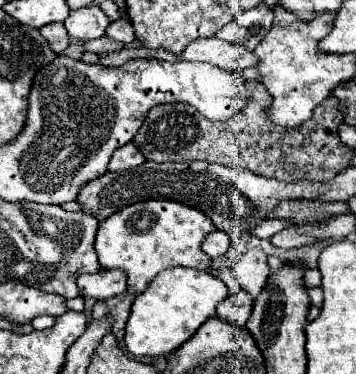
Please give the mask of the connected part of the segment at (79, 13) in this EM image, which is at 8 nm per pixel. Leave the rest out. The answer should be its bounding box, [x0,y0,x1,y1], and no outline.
[64,6,110,42]

